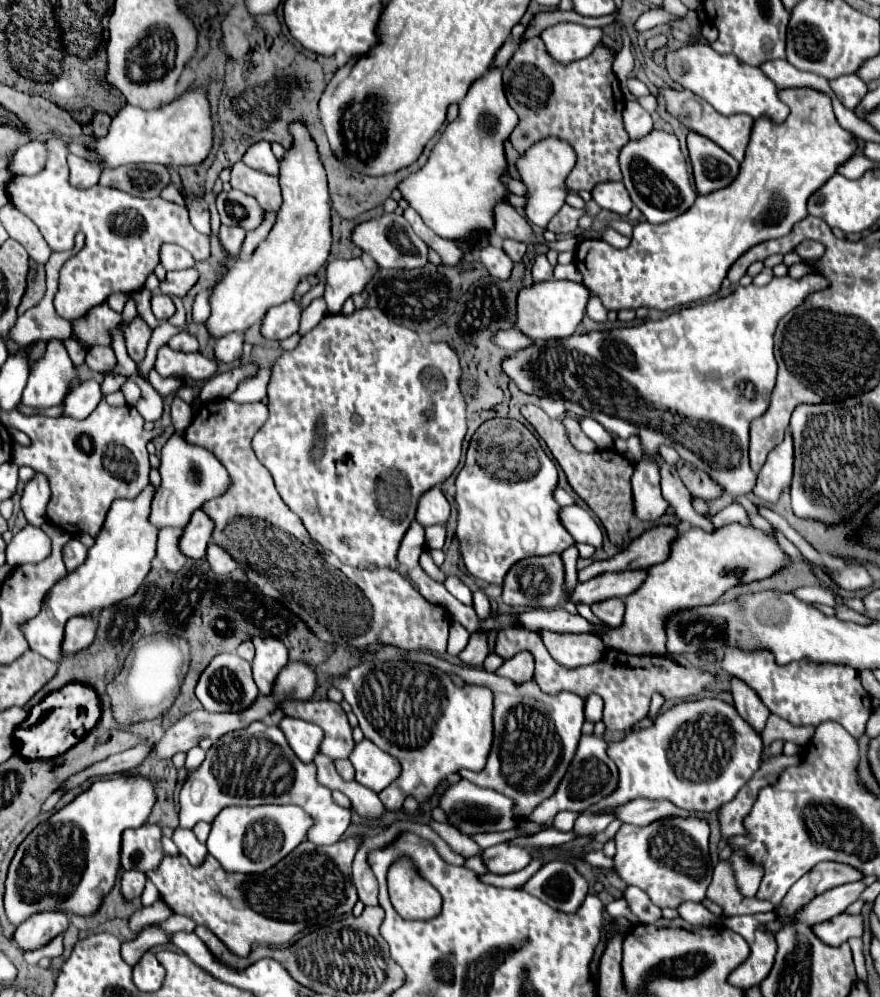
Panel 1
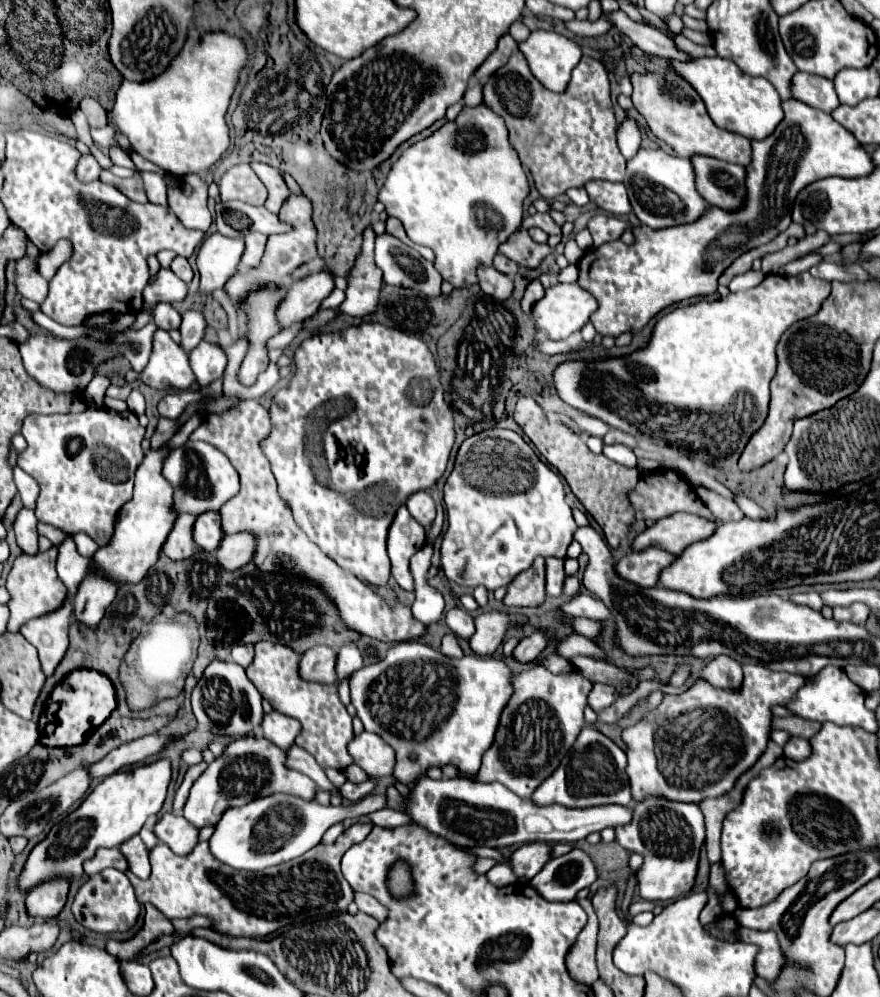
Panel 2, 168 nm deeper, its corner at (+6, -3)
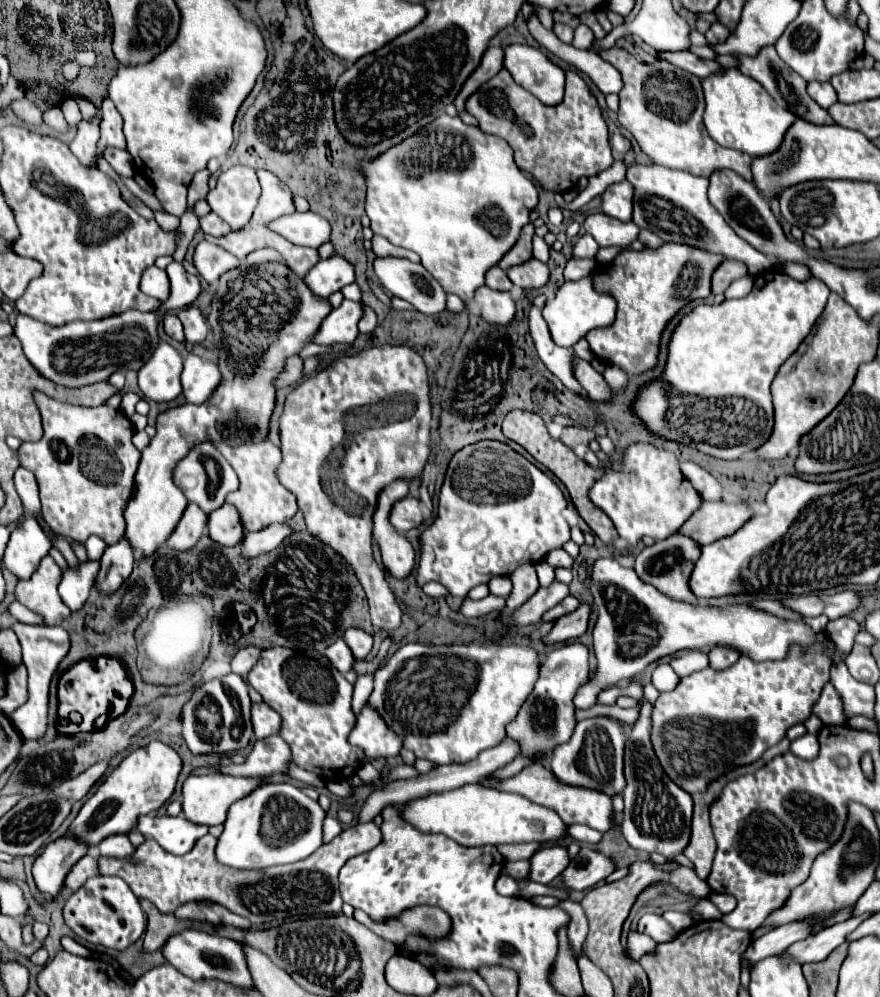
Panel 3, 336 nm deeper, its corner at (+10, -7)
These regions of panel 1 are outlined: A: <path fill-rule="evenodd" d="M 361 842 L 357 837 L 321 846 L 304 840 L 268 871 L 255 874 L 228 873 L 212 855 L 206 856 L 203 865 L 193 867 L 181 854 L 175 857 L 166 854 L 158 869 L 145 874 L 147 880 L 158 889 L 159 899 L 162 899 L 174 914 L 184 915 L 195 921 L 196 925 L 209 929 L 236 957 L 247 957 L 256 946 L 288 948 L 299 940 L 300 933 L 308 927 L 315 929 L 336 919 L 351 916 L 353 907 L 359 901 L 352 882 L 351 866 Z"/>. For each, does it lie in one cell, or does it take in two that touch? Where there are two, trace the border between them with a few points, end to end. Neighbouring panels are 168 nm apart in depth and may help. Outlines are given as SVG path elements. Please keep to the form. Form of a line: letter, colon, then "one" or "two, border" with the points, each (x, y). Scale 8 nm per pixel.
A: one

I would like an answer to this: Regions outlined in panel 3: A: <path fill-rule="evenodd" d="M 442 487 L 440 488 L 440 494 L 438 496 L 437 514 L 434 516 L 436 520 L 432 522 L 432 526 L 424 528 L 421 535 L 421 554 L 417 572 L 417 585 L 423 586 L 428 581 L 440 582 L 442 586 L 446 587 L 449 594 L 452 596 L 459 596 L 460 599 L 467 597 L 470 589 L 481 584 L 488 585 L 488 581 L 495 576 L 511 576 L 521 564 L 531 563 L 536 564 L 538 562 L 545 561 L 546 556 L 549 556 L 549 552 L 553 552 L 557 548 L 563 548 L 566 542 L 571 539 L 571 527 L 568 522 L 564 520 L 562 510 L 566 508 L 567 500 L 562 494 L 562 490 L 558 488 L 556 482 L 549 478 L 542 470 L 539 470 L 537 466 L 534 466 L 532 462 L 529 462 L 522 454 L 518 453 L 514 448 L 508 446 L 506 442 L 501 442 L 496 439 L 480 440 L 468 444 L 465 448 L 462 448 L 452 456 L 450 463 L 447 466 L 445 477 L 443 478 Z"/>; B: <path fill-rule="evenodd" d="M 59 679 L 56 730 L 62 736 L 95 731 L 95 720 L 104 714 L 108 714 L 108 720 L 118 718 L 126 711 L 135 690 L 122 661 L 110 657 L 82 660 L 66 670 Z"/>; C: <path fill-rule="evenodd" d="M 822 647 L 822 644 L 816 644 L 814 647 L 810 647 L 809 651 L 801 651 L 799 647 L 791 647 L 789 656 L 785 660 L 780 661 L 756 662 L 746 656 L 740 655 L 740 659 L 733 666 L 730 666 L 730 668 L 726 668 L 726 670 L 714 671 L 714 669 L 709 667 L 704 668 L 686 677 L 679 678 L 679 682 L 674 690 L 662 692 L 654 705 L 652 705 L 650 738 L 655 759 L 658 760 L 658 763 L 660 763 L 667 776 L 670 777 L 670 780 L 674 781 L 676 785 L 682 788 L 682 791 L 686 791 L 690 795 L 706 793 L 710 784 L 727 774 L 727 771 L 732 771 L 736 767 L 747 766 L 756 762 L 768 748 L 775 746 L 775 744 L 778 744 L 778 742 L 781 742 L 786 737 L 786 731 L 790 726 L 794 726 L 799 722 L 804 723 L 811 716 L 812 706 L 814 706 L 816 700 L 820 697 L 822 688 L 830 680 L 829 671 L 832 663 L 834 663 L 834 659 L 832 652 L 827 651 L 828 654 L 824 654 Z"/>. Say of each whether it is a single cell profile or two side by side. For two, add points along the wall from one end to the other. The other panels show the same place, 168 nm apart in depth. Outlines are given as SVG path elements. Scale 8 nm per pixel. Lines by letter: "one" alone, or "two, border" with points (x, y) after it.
A: one
B: one
C: one

